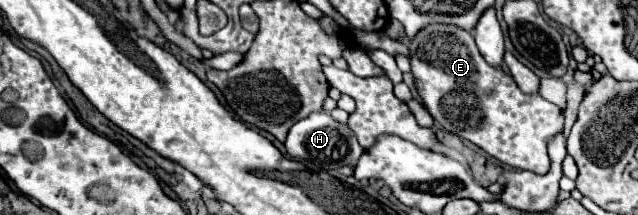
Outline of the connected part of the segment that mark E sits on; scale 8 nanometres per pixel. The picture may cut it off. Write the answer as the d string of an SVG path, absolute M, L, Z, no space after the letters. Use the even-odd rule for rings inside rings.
M430 24L410 40L408 50L416 90L422 98L422 104L444 130L476 144L478 148L482 148L484 152L488 152L490 156L512 168L530 170L536 174L546 174L550 170L546 138L564 128L564 116L556 104L544 100L540 94L524 94L504 68L494 68L486 64L486 60L476 48L474 36L462 28L446 24Z

